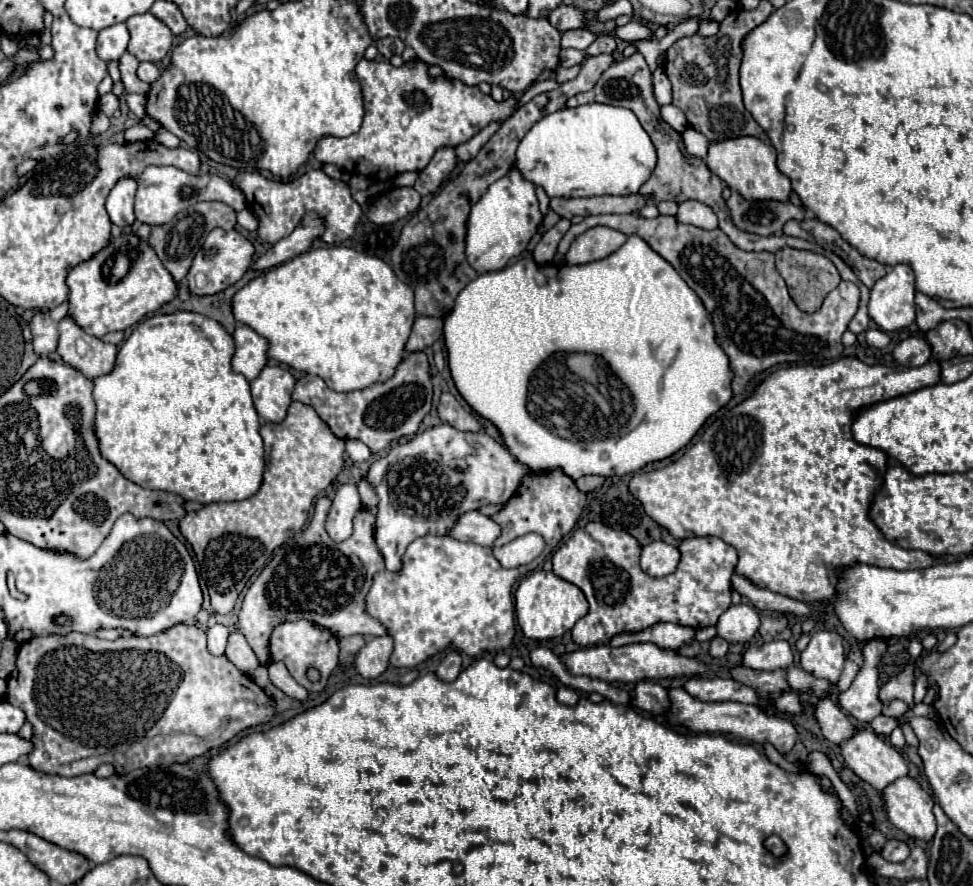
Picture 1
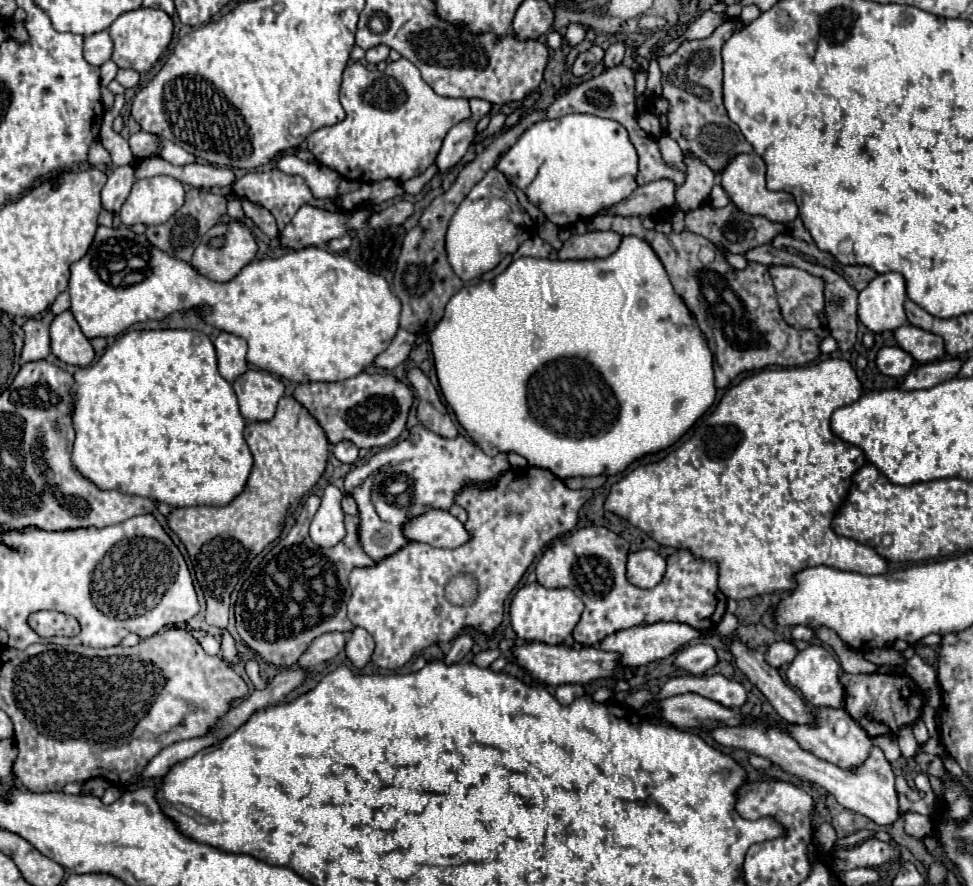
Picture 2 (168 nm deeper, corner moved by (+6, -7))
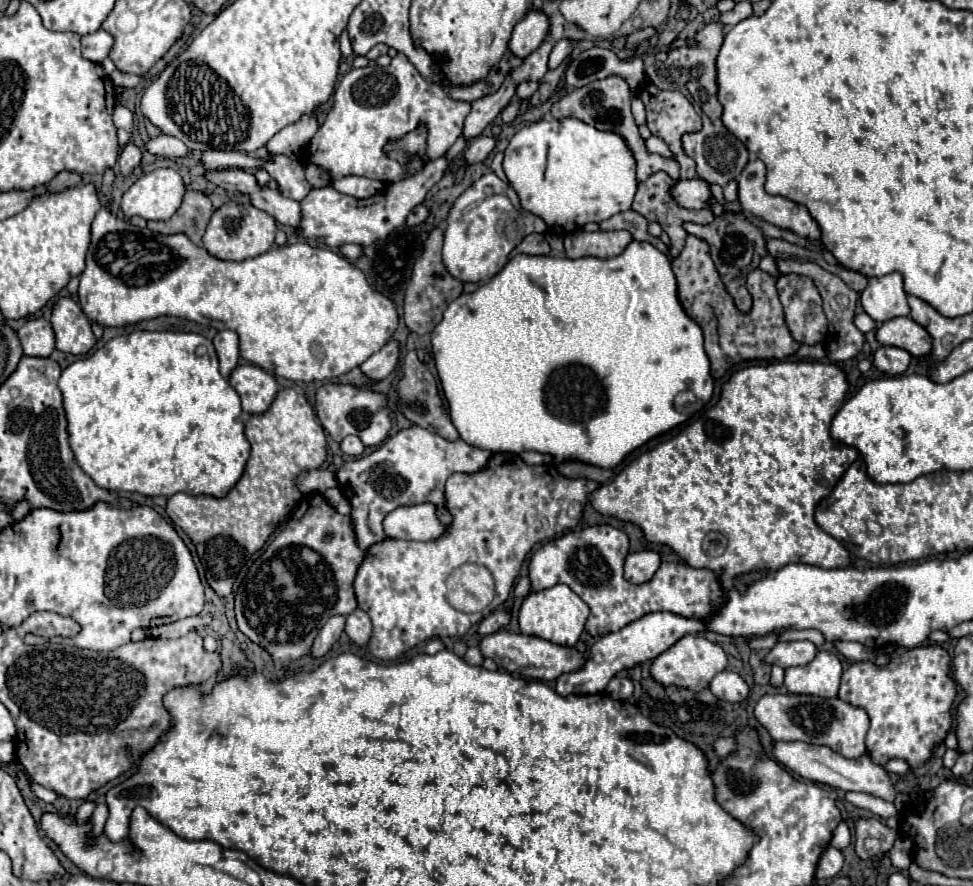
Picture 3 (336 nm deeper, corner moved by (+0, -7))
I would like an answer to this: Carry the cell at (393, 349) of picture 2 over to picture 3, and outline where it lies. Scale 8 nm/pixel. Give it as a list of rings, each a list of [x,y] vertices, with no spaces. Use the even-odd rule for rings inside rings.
[[[390,340],[382,350],[378,350],[376,354],[372,354],[362,366],[362,374],[368,376],[372,382],[380,382],[384,380],[398,364],[398,342]]]

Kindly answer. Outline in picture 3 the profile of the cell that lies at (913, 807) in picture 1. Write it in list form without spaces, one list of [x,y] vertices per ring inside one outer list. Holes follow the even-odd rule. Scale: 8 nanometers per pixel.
[[[776,742],[774,756],[780,764],[788,766],[796,774],[800,774],[802,778],[812,780],[812,782],[822,782],[822,784],[828,784],[832,788],[842,788],[846,792],[848,790],[870,792],[882,800],[886,800],[886,796],[896,794],[886,770],[882,766],[874,764],[866,754],[856,758],[856,760],[848,760],[848,758],[840,756],[838,752],[830,750],[828,746],[814,746],[814,744],[806,744],[806,742]]]

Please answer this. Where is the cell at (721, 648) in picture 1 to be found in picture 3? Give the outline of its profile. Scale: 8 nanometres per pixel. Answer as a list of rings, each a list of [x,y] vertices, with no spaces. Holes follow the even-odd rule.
[[[694,634],[682,636],[676,644],[672,644],[666,652],[662,652],[650,662],[650,674],[658,684],[688,688],[694,692],[708,688],[710,680],[724,668],[726,668],[726,652],[718,644],[708,642],[706,638]]]

